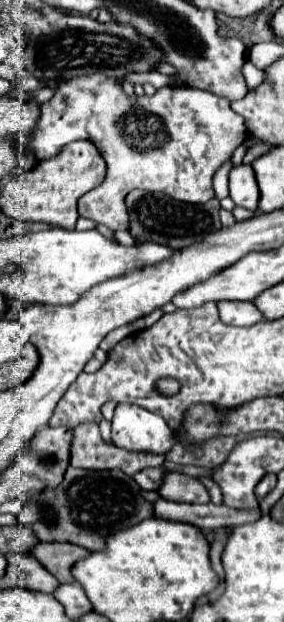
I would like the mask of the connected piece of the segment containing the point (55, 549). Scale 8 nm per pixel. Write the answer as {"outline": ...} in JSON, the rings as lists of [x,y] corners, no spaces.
{"outline":[[[39,542],[31,548],[31,554],[61,582],[69,584],[73,582],[71,568],[77,560],[85,558],[89,550],[83,550],[81,546],[75,544],[61,544],[61,542]]]}

